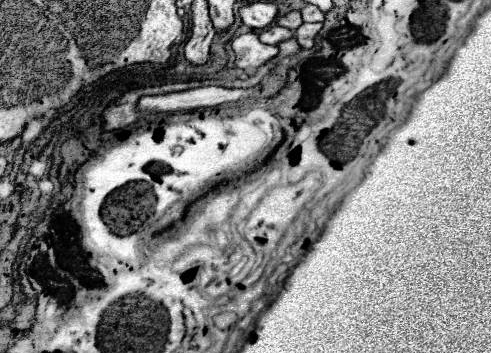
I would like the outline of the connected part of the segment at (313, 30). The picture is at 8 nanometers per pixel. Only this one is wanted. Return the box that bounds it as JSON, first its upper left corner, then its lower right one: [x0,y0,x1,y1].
[296,23,322,49]

